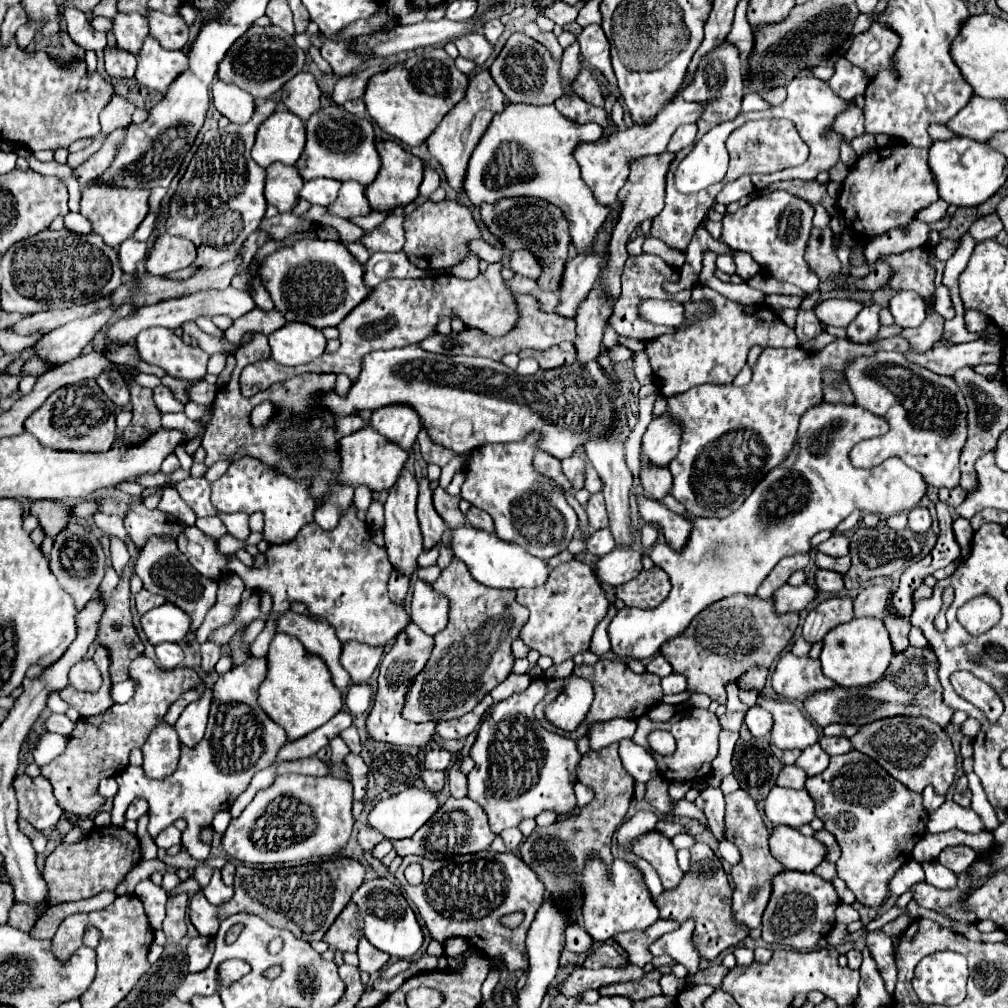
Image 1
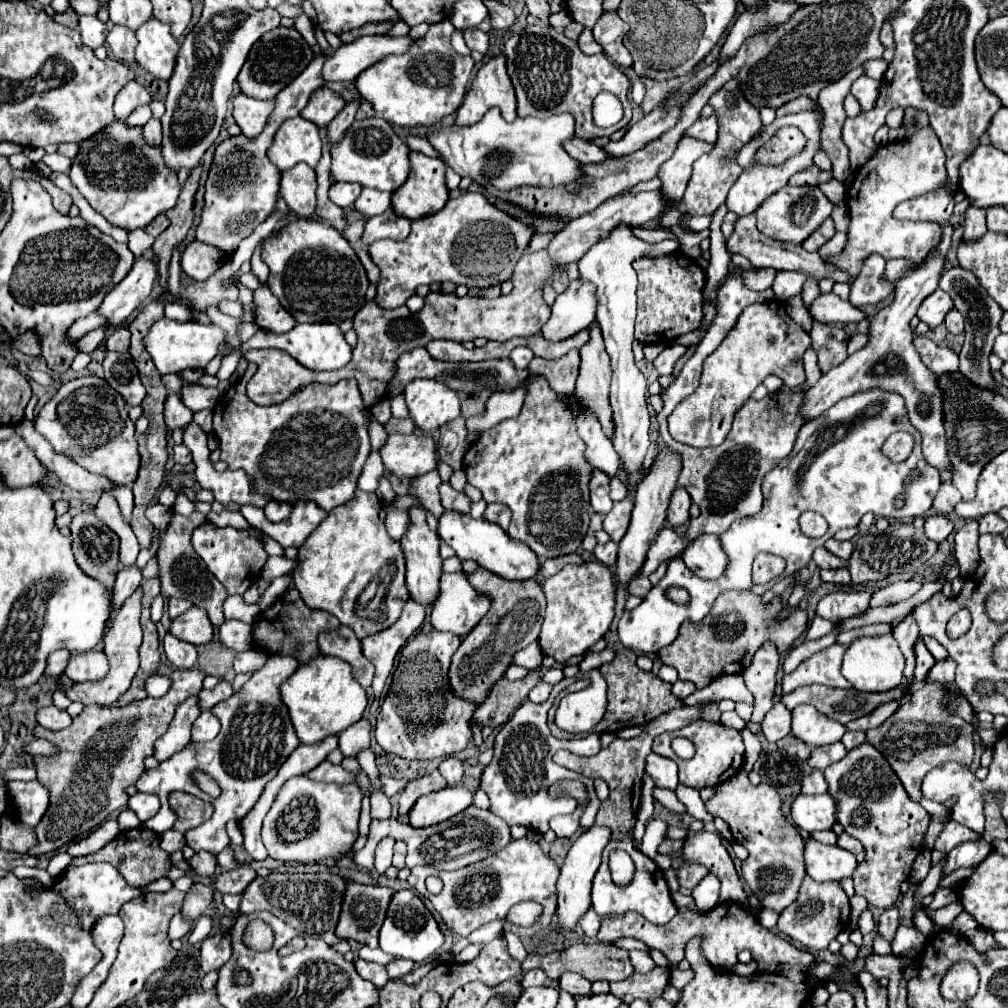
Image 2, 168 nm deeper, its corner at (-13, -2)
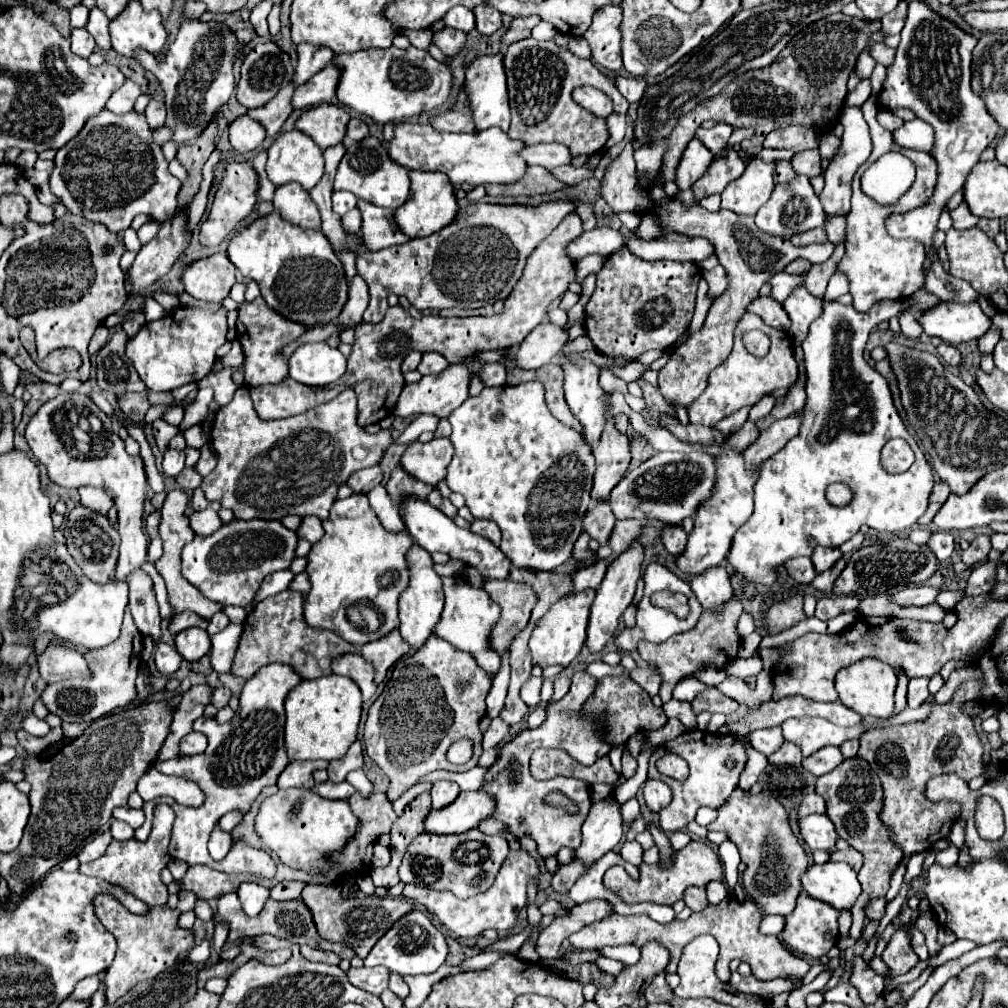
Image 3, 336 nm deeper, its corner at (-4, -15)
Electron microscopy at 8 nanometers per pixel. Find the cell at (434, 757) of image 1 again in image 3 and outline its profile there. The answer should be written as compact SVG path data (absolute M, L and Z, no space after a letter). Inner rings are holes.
M436 781L432 791L430 791L430 797L432 797L432 807L434 809L444 809L448 807L456 797L458 797L460 789L456 783L452 781Z

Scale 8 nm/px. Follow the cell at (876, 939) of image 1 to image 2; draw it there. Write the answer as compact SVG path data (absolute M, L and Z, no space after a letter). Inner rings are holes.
M889 908L881 914L879 918L879 924L877 924L877 934L883 936L887 942L891 942L895 938L895 932L897 932L897 926L899 926L899 912L897 908Z

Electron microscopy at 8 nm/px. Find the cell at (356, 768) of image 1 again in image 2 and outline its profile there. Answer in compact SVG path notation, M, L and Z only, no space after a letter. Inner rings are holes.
M469 806L467 810L463 810L461 814L429 826L429 828L413 828L409 823L402 823L397 818L391 817L389 820L371 820L371 828L369 828L369 840L365 846L355 852L351 858L357 866L361 868L374 868L375 846L379 844L379 840L386 836L400 837L407 845L407 856L405 864L412 869L417 865L429 864L437 870L459 870L465 868L467 864L479 862L483 858L487 858L489 854L505 848L511 840L509 836L509 826L505 822L501 822L501 818L497 818L493 812L489 810L481 810L477 806Z

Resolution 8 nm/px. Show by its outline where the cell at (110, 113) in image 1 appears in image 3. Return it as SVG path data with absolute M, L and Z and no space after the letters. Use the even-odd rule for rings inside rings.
M126 79L126 83L112 93L112 97L106 103L106 109L112 111L112 113L118 113L118 115L126 113L126 111L130 111L134 107L134 101L136 101L136 97L140 93L142 93L140 87L134 81Z

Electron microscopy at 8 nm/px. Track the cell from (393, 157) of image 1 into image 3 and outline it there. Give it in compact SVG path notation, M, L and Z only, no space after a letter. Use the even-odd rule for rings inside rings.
M410 171L410 181L412 181L410 197L400 209L396 209L398 227L408 237L426 237L444 229L448 223L452 223L458 211L458 199L456 199L452 183L448 183L448 175L440 175L434 171L426 171L426 173Z

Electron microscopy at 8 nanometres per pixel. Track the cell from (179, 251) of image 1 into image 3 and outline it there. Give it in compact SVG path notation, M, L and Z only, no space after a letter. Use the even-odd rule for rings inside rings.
M218 253L192 263L182 281L186 293L194 299L208 303L222 303L234 285L236 267L230 263L228 255Z

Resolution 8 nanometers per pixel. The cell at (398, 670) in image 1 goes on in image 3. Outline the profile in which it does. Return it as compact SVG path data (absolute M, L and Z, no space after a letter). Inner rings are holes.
M436 635L414 655L396 663L382 695L370 705L364 725L366 753L390 779L388 801L402 797L402 793L430 771L470 771L478 765L478 757L482 755L478 723L486 713L484 699L492 687L492 679L472 655ZM462 737L474 741L474 757L466 765L452 765L446 759L446 751Z

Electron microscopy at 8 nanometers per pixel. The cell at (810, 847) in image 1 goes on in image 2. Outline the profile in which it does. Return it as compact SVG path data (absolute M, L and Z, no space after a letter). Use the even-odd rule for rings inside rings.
M805 838L805 866L807 874L817 880L841 880L845 876L851 876L857 860L851 852L839 848L839 846L827 846L817 842L815 838Z

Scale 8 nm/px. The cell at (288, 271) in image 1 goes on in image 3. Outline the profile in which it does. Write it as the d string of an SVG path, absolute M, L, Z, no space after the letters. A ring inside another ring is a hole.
M278 211L256 217L248 227L236 231L228 243L228 259L240 269L244 277L258 283L266 303L280 315L304 323L304 325L324 325L336 321L348 299L348 281L344 275L344 265L336 257L332 245L320 229L302 229L286 219Z

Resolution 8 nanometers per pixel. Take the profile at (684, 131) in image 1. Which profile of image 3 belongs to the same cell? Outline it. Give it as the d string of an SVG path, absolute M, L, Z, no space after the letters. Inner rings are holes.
M718 123L716 127L712 127L712 129L698 129L696 131L696 137L716 155L716 153L720 153L724 147L726 147L726 143L728 143L728 137L732 135L732 129L726 125L726 123Z

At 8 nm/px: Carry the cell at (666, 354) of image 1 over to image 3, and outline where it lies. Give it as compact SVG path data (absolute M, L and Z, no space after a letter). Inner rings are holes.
M744 313L740 323L734 329L734 347L732 347L730 357L710 373L706 391L688 407L690 423L700 423L700 425L712 427L716 421L736 413L738 409L756 405L764 395L772 393L774 389L792 387L796 383L796 379L798 379L798 367L796 367L796 361L794 361L794 355L792 355L792 341L790 341L788 333L778 331L774 327L768 327L754 313ZM750 329L762 329L762 331L766 331L766 335L770 335L772 345L770 345L770 351L768 351L766 359L758 359L744 349L742 333L750 331Z

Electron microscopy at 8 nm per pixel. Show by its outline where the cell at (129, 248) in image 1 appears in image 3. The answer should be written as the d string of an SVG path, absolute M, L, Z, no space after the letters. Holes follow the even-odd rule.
M132 227L128 231L124 231L122 239L124 239L124 245L126 245L128 251L140 251L142 243L140 243L140 239L138 239L138 235L136 235L136 231Z

